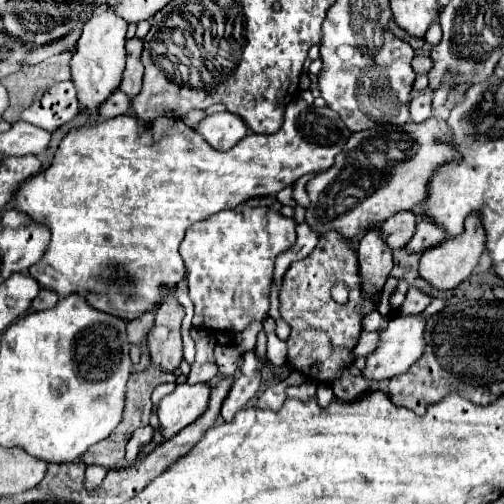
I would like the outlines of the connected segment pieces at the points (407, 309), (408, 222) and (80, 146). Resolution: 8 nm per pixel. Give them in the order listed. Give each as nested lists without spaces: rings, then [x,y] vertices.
[[[410,287],[398,313],[400,313],[400,315],[418,315],[418,313],[422,313],[422,311],[426,309],[426,305],[428,305],[430,301],[432,301],[432,299],[430,299],[428,295],[424,295],[422,291]]]
[[[412,211],[398,213],[380,225],[382,239],[386,241],[386,245],[390,245],[390,249],[400,249],[408,245],[410,237],[414,235],[414,229],[416,229],[416,215]]]
[[[302,97],[292,101],[286,107],[286,119],[284,119],[284,125],[282,125],[282,129],[278,133],[272,133],[272,135],[248,133],[230,151],[216,151],[216,149],[212,149],[198,133],[194,133],[190,127],[186,127],[180,119],[158,117],[158,119],[152,119],[152,123],[146,123],[146,121],[138,121],[138,117],[134,117],[134,115],[120,115],[120,117],[114,117],[114,119],[90,123],[90,125],[78,129],[78,131],[68,133],[62,139],[62,143],[60,143],[60,147],[58,147],[58,151],[54,155],[52,165],[44,173],[36,175],[34,179],[24,181],[18,187],[16,195],[14,195],[14,207],[20,209],[20,211],[30,213],[30,217],[34,217],[34,219],[42,219],[44,217],[46,223],[50,225],[50,233],[52,233],[50,245],[46,247],[46,251],[44,251],[40,261],[34,267],[30,267],[30,275],[40,283],[40,287],[56,291],[60,297],[68,297],[72,293],[78,293],[78,295],[82,295],[90,303],[90,307],[94,307],[98,311],[104,311],[104,313],[110,313],[110,315],[118,315],[124,321],[138,319],[142,313],[154,311],[154,307],[158,307],[164,301],[164,291],[162,291],[164,287],[168,287],[170,293],[174,293],[178,283],[182,279],[186,279],[186,267],[184,267],[184,261],[182,261],[182,257],[178,253],[178,247],[180,247],[180,241],[184,239],[184,233],[190,227],[190,223],[208,219],[210,215],[214,215],[218,211],[224,211],[224,209],[230,209],[230,207],[236,207],[236,205],[240,205],[240,203],[244,203],[244,201],[248,201],[252,197],[276,195],[284,187],[294,185],[302,175],[330,169],[334,165],[334,157],[342,151],[342,147],[346,145],[348,137],[350,137],[350,131],[346,129],[344,121],[338,117],[338,113],[334,113],[328,105],[324,105],[324,107],[310,105]]]

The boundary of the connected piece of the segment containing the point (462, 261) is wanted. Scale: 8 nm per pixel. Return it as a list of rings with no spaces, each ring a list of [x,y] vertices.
[[[472,213],[466,219],[466,229],[464,229],[464,233],[460,237],[448,239],[440,247],[434,247],[434,249],[428,249],[426,253],[422,253],[420,265],[418,265],[418,275],[424,281],[428,281],[432,287],[440,289],[440,291],[448,291],[448,289],[458,287],[462,281],[466,281],[470,277],[472,269],[476,267],[478,257],[484,251],[484,239],[486,239],[486,233],[482,231],[480,219],[478,219],[476,213]]]

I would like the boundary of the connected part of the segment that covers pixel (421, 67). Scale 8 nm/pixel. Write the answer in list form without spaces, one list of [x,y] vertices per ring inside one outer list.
[[[415,55],[412,59],[412,69],[416,73],[428,73],[432,67],[432,59],[424,55]]]

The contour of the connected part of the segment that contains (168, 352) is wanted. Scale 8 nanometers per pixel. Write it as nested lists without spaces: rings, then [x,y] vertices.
[[[168,297],[156,309],[156,323],[148,333],[148,355],[150,363],[160,367],[162,371],[174,371],[182,361],[182,339],[180,339],[180,323],[184,319],[184,309],[174,299]]]

